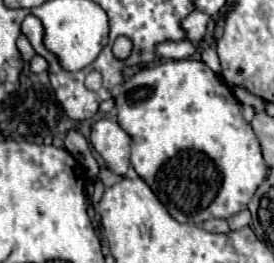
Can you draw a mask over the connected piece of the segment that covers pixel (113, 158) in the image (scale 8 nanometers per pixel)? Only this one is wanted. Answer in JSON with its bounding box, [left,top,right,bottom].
[90,117,131,176]

